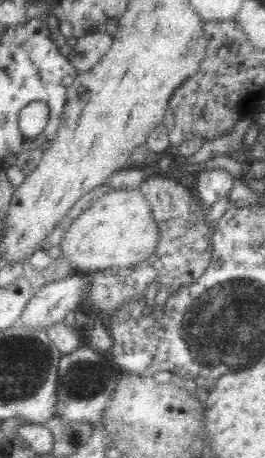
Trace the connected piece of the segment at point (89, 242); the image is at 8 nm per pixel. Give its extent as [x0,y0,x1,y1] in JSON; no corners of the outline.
[55,189,158,273]

